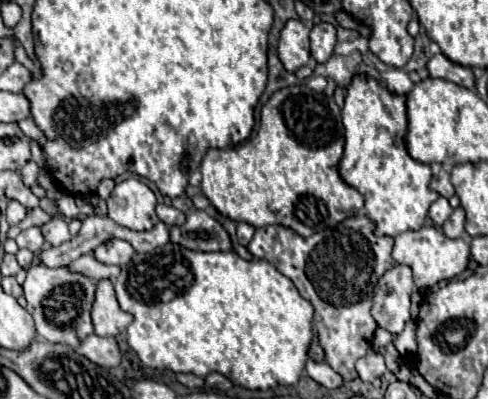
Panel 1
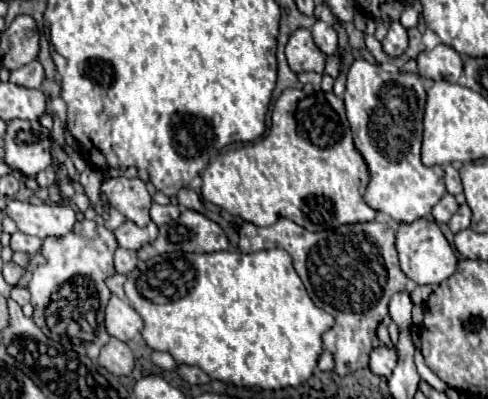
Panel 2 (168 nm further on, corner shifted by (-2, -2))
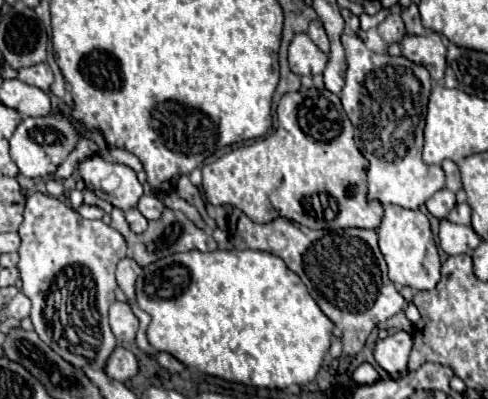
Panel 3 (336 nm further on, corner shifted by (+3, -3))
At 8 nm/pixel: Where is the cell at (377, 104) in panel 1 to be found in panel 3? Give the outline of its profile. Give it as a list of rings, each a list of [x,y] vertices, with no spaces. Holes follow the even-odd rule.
[[[343,34],[341,42],[347,56],[347,74],[340,100],[347,118],[355,126],[355,144],[369,160],[369,200],[419,208],[445,186],[443,168],[421,160],[431,76],[425,66],[415,64],[405,56],[367,50],[357,34]]]

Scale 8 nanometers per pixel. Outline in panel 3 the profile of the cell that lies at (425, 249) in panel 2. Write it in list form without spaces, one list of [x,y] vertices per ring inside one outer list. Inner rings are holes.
[[[395,204],[385,206],[385,216],[381,226],[377,228],[379,234],[379,248],[381,254],[385,256],[387,270],[389,270],[389,280],[399,286],[409,286],[413,290],[431,290],[439,282],[439,252],[433,242],[431,226],[425,214],[419,210],[409,210],[401,208]]]

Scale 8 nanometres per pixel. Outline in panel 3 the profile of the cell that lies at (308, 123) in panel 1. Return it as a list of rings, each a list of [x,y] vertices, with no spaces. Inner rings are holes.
[[[317,90],[313,98],[291,92],[277,106],[279,128],[275,134],[231,150],[219,160],[203,166],[203,192],[207,202],[215,206],[231,204],[243,210],[255,222],[271,222],[277,216],[289,218],[307,228],[379,228],[383,208],[379,202],[367,202],[367,160],[353,140],[353,124],[349,122],[339,96],[329,90]]]

